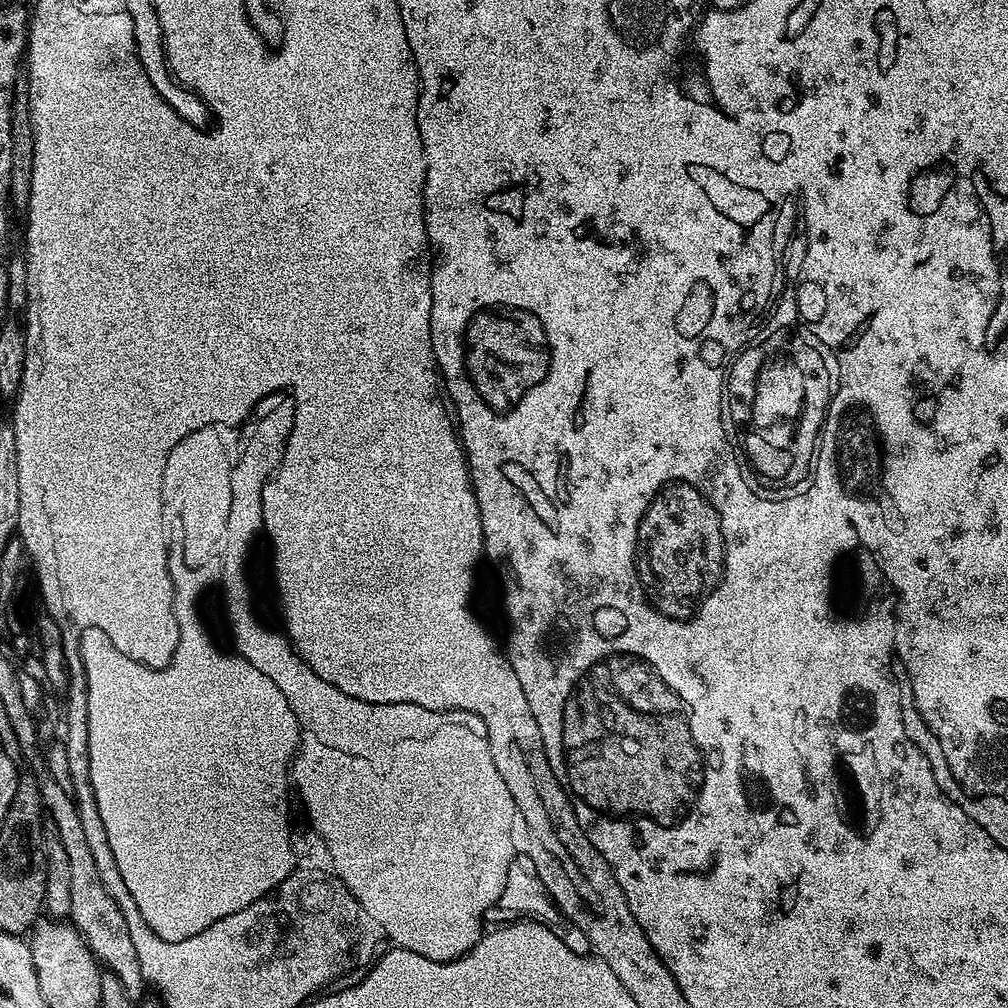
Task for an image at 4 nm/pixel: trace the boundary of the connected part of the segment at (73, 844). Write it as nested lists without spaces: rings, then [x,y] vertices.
[[[45,775],[42,780],[40,797],[44,803],[47,819],[54,827],[54,835],[62,842],[66,850],[66,858],[70,861],[70,910],[71,923],[80,931],[88,949],[107,971],[112,972],[122,982],[128,997],[134,1002],[146,989],[146,981],[142,974],[142,966],[138,962],[139,947],[130,938],[130,930],[122,910],[116,905],[116,899],[106,890],[100,877],[98,866],[94,862],[92,844],[86,838],[86,830],[82,826],[80,808],[73,797],[64,792],[54,778]]]

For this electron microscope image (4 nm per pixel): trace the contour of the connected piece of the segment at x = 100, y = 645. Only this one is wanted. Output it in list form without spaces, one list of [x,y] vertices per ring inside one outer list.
[[[176,582],[176,608],[180,608],[180,632],[179,634],[188,634],[188,638],[192,636],[192,632],[184,630],[184,628],[192,628],[196,630],[196,638],[200,638],[200,664],[194,664],[194,660],[184,660],[184,652],[188,646],[188,638],[182,639],[184,644],[180,644],[180,649],[175,654],[175,663],[171,663],[171,667],[167,671],[145,671],[144,668],[137,667],[136,664],[129,663],[124,660],[124,656],[120,656],[118,646],[114,646],[110,642],[109,636],[104,636],[104,632],[87,632],[84,636],[84,660],[88,665],[88,676],[91,676],[92,688],[92,728],[89,734],[89,782],[93,787],[93,796],[97,802],[98,814],[101,815],[102,826],[105,827],[106,838],[108,839],[108,848],[114,854],[114,862],[118,862],[118,870],[122,874],[122,880],[128,880],[128,888],[132,888],[132,893],[136,895],[136,900],[140,900],[140,908],[144,908],[144,916],[148,916],[148,924],[152,924],[152,928],[156,928],[156,936],[165,941],[175,941],[180,936],[186,938],[194,937],[194,934],[202,934],[202,930],[206,930],[210,926],[214,926],[214,922],[219,919],[227,918],[230,914],[238,914],[238,910],[246,910],[246,906],[250,906],[254,902],[260,900],[260,892],[273,893],[276,891],[276,880],[280,880],[280,876],[284,876],[284,872],[288,872],[288,864],[292,863],[292,856],[288,856],[288,823],[284,817],[284,767],[288,764],[288,756],[292,756],[292,744],[296,744],[296,722],[298,718],[294,714],[294,710],[290,710],[290,702],[286,702],[286,694],[282,694],[282,690],[278,690],[278,686],[274,686],[274,682],[270,682],[270,678],[266,678],[266,674],[262,674],[262,670],[258,670],[249,664],[247,660],[236,658],[227,651],[223,652],[213,643],[213,637],[207,630],[202,617],[200,617],[200,609],[202,609],[202,592],[206,586],[204,582]]]

